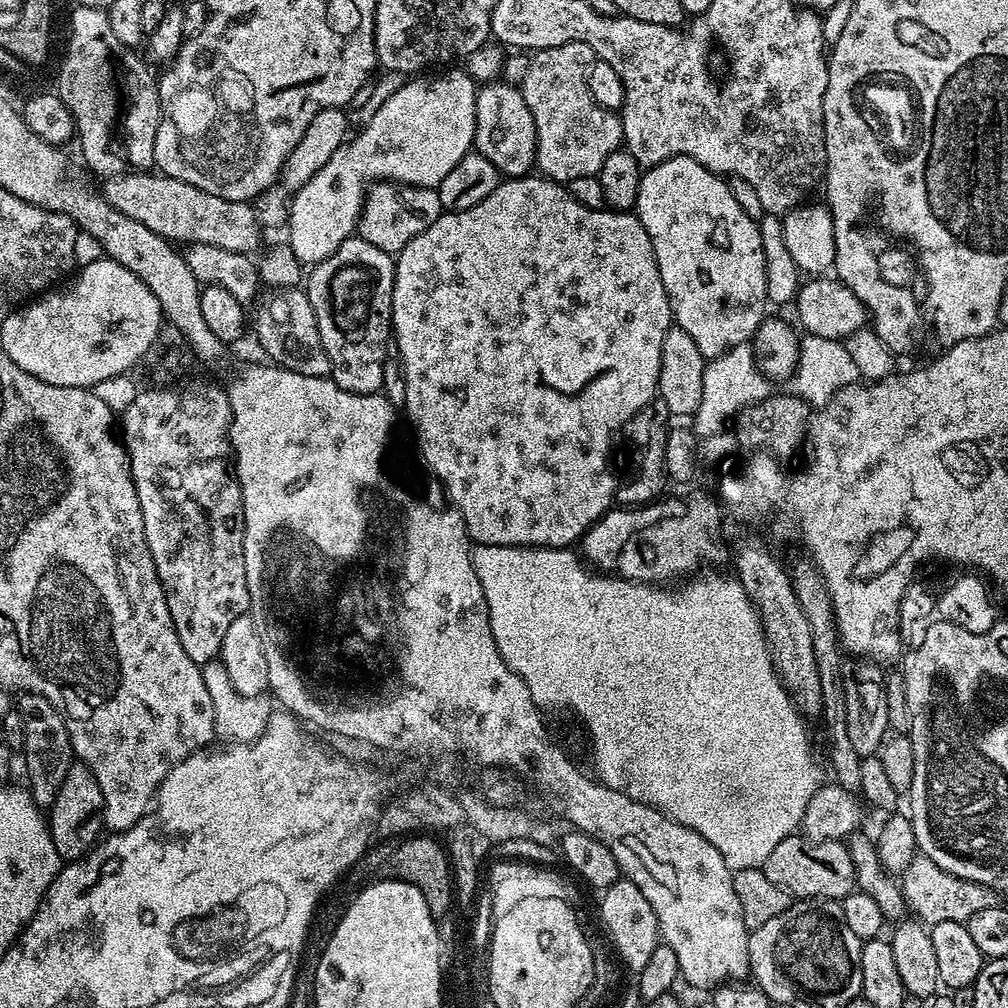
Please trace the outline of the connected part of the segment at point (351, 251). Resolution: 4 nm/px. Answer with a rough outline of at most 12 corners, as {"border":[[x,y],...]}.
{"border":[[353,234],[306,283],[330,379],[383,386],[396,266]]}

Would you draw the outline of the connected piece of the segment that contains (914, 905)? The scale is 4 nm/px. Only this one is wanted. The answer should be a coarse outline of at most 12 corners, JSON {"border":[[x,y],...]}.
{"border":[[917,854],[899,873],[907,911],[925,926],[993,907],[991,888]]}

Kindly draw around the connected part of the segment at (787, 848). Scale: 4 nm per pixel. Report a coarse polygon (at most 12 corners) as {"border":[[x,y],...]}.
{"border":[[787,836],[763,864],[796,898],[856,888],[847,843]]}

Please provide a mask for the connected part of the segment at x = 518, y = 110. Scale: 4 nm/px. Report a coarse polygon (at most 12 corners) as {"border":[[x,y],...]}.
{"border":[[517,85],[476,90],[475,151],[501,177],[536,168],[534,114]]}

